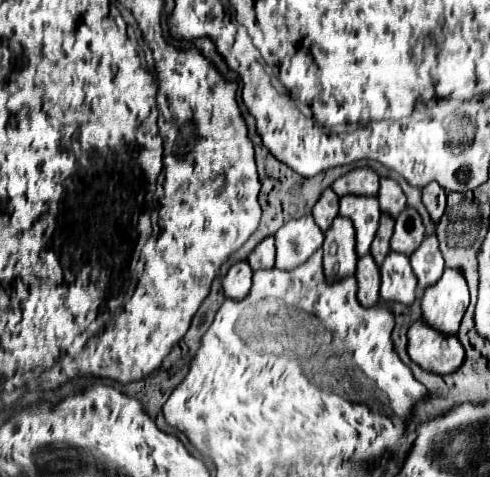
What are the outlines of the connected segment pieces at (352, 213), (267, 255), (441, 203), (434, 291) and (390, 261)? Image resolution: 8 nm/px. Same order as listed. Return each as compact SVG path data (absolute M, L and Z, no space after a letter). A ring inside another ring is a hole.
M345 195L341 197L341 217L347 217L355 227L355 239L357 239L357 255L363 257L369 253L371 241L375 239L377 227L379 227L379 205L377 197L361 197L361 195Z
M267 237L263 239L247 257L247 263L253 271L257 269L269 269L275 265L275 239Z
M429 183L423 189L423 205L429 211L431 221L437 223L443 217L443 211L445 211L445 191L437 183Z
M447 269L421 297L423 321L443 335L455 335L467 305L469 289L463 275L455 269Z
M389 253L379 267L381 271L381 299L411 305L417 297L417 279L413 277L409 257Z

